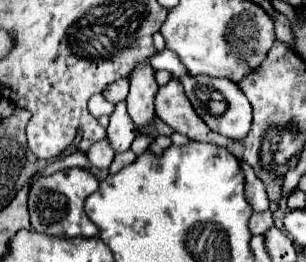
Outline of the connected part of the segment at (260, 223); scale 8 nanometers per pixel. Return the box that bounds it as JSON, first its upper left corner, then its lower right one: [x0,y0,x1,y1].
[249,211,273,235]

